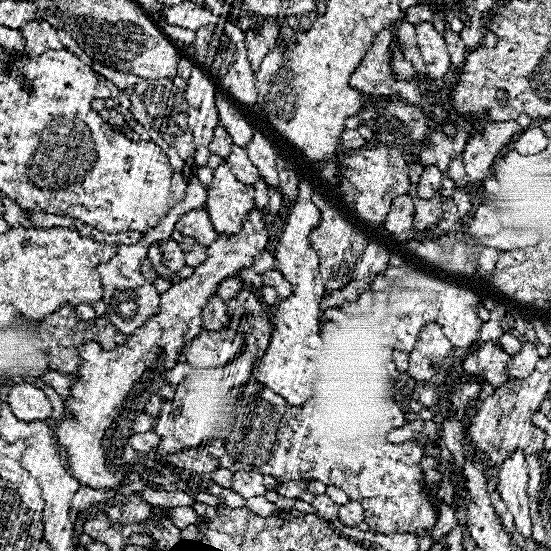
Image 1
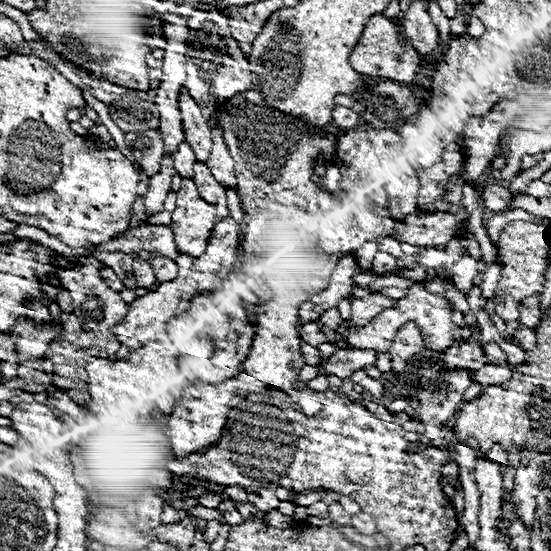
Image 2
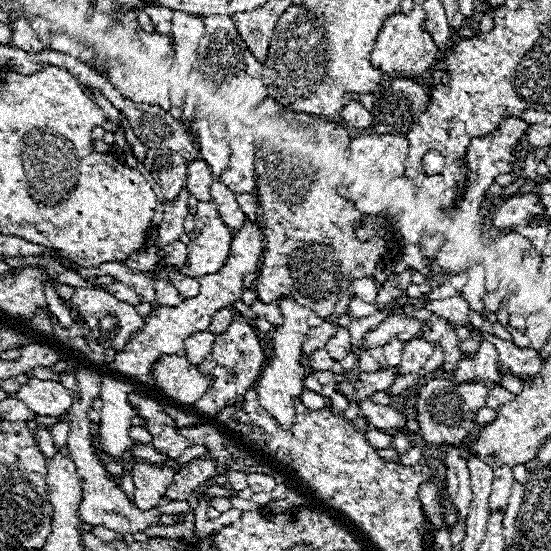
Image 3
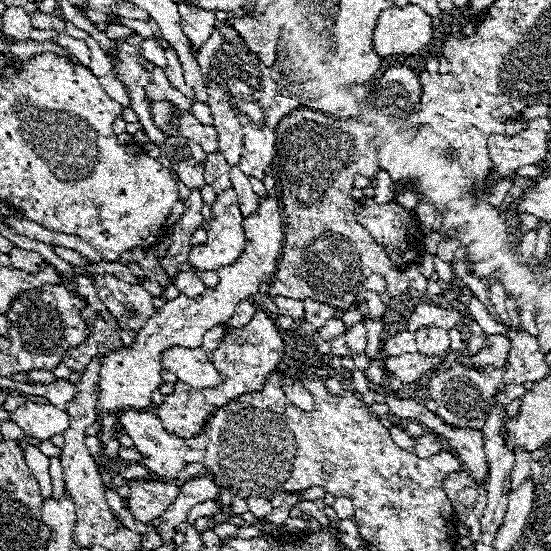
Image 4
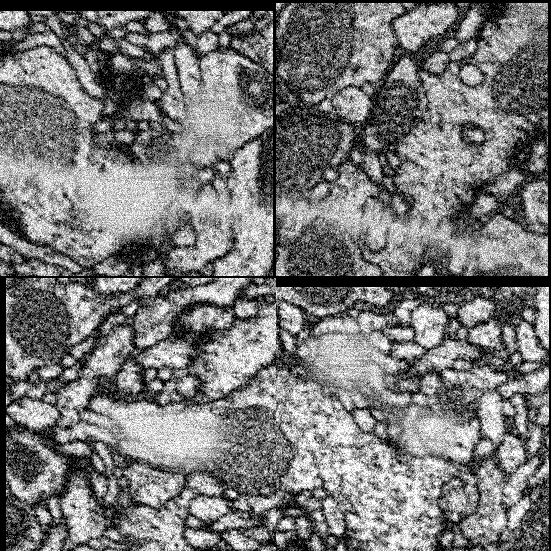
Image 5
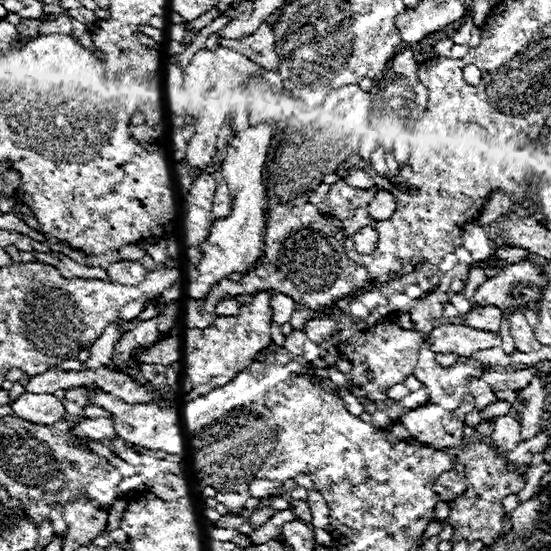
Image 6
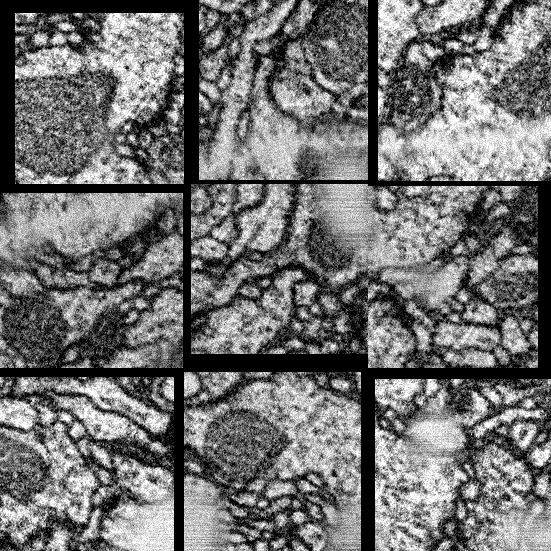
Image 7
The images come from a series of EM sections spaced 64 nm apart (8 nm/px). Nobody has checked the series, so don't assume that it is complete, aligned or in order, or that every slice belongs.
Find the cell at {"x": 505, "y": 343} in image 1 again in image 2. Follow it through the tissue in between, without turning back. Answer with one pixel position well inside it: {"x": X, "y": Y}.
{"x": 493, "y": 352}

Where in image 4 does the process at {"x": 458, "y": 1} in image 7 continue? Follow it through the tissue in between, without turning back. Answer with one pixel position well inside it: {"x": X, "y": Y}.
{"x": 405, "y": 32}

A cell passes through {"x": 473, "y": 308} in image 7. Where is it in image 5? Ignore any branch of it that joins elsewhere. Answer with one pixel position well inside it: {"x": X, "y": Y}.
{"x": 488, "y": 335}

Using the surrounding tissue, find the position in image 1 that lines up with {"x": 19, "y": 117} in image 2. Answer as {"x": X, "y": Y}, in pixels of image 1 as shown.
{"x": 48, "y": 108}

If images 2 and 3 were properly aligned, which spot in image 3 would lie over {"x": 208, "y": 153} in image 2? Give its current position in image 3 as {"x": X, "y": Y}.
{"x": 227, "y": 171}

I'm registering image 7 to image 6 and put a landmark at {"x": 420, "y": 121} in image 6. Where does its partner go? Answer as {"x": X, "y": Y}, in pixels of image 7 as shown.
{"x": 438, "y": 118}

